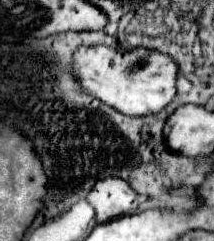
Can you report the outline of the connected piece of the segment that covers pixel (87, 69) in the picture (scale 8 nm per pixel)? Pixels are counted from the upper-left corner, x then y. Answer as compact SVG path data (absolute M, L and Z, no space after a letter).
M79 46L71 58L71 76L81 88L105 106L121 112L123 116L137 118L159 114L177 96L177 62L159 50L145 46L137 48L111 48L111 46Z

